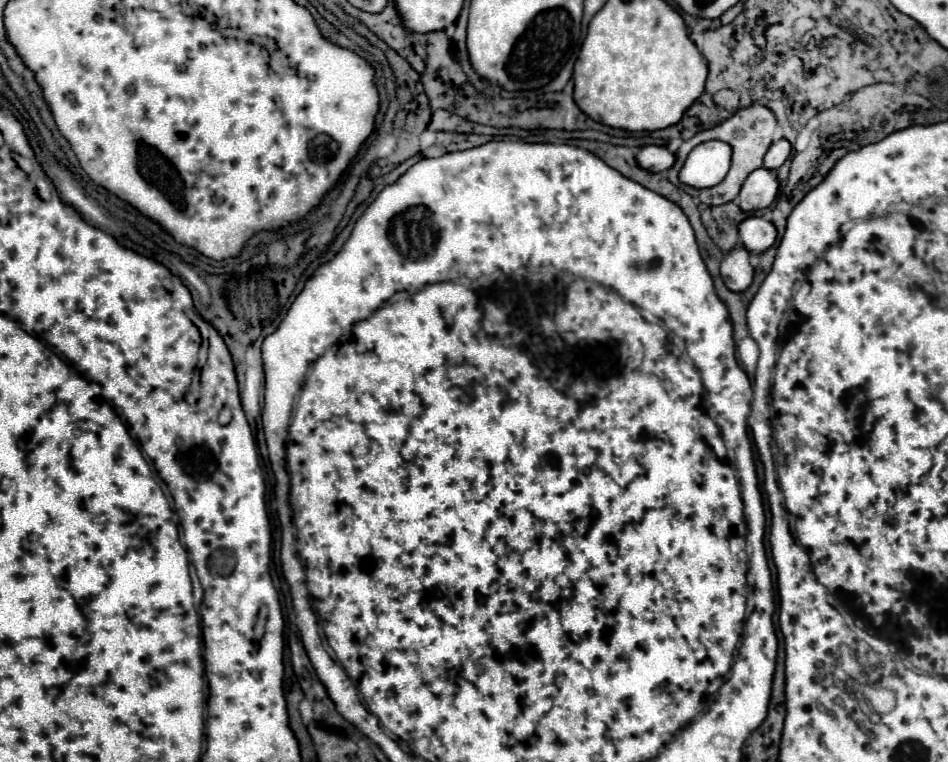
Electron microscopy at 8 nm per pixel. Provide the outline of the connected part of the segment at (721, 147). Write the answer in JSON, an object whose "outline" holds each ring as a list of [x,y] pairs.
{"outline":[[[706,141],[694,147],[680,169],[680,181],[694,189],[708,189],[718,185],[732,163],[732,149],[724,141]]]}

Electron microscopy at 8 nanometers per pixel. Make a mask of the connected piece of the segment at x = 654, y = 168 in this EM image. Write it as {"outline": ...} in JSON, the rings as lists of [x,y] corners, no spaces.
{"outline":[[[648,145],[648,147],[640,149],[640,153],[636,155],[636,163],[642,169],[650,171],[650,173],[662,173],[662,171],[666,171],[666,169],[672,167],[674,155],[666,147]]]}

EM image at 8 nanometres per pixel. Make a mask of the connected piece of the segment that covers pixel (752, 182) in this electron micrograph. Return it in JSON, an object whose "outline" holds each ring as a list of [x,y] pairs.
{"outline":[[[760,167],[752,171],[748,179],[744,181],[736,203],[742,211],[750,213],[750,211],[768,207],[776,199],[776,193],[778,193],[778,181],[776,181],[774,171]]]}

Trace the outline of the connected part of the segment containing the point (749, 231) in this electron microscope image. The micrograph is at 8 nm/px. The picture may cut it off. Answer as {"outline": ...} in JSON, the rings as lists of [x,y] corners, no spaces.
{"outline":[[[748,217],[740,223],[738,227],[738,235],[740,235],[740,243],[742,247],[752,253],[764,253],[768,247],[774,245],[776,241],[776,227],[760,217]]]}

